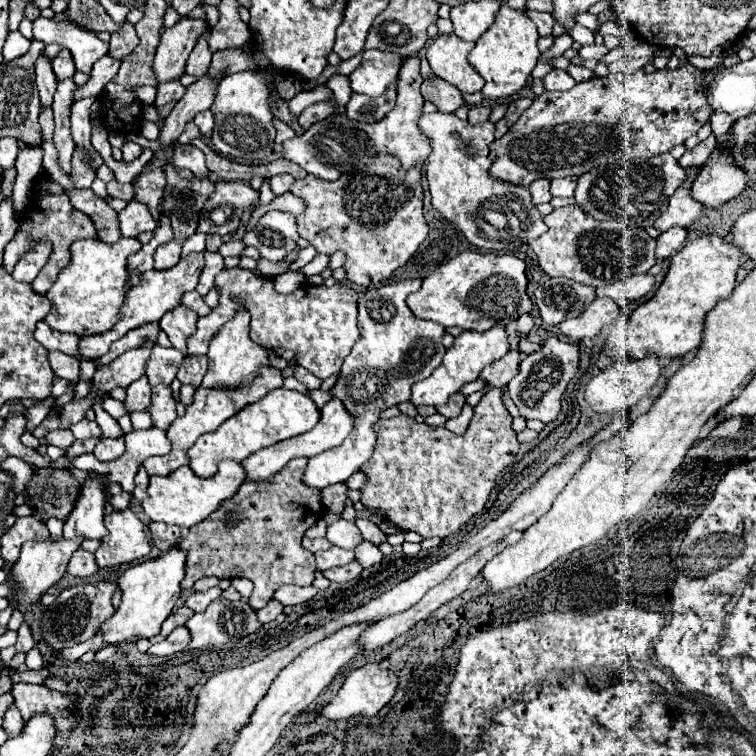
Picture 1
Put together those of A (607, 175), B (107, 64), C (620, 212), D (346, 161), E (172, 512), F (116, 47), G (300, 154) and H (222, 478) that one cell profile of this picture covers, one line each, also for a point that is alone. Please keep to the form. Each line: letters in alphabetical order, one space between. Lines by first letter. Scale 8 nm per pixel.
A C
B
D G
E H
F

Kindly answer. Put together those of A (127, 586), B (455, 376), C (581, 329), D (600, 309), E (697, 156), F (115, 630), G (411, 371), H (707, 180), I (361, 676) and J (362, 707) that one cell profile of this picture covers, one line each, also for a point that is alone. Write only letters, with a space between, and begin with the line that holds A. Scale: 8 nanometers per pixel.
A F
B
C D
E
G
H
I J

